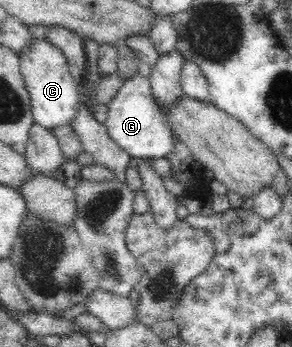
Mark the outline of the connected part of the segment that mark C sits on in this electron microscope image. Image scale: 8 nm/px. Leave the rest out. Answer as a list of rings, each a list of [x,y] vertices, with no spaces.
[[[47,39],[35,41],[19,55],[21,72],[31,99],[31,112],[36,125],[54,132],[58,127],[71,125],[79,109],[79,87],[64,54]]]

